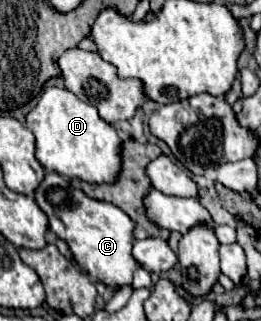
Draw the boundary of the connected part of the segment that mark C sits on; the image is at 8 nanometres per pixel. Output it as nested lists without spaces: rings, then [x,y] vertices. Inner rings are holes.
[[[45,173],[43,181],[33,193],[33,199],[49,217],[49,231],[69,245],[75,261],[93,281],[101,281],[111,287],[131,283],[133,271],[139,267],[139,263],[131,257],[135,225],[127,213],[113,203],[91,199],[83,191],[73,189],[69,179],[59,173]]]

